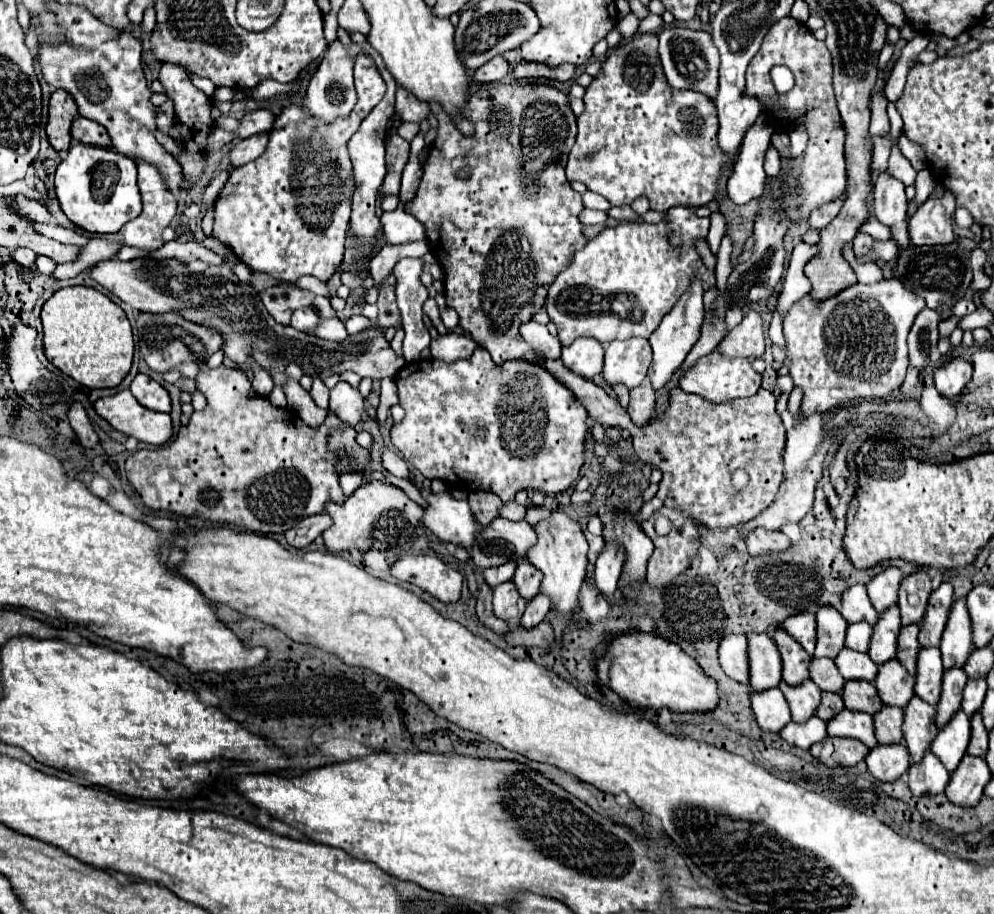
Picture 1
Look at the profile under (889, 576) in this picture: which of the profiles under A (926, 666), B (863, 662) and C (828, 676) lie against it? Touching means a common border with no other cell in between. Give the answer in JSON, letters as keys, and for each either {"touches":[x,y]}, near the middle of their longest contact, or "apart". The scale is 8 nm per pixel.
{"A":"apart","B":"apart","C":"apart"}

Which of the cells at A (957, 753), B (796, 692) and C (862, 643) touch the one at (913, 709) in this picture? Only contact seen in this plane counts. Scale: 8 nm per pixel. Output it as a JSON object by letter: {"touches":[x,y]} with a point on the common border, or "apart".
{"A":{"touches":[933,739]},"B":"apart","C":"apart"}

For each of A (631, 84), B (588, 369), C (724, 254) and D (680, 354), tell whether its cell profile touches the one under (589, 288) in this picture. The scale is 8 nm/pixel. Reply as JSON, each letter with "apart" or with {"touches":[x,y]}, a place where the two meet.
{"A":{"touches":[682,205]},"B":{"touches":[585,336]},"C":{"touches":[715,279]},"D":{"touches":[678,302]}}

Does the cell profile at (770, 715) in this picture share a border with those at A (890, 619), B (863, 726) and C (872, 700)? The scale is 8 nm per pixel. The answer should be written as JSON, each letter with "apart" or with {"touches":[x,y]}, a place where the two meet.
{"A":"apart","B":"apart","C":"apart"}

